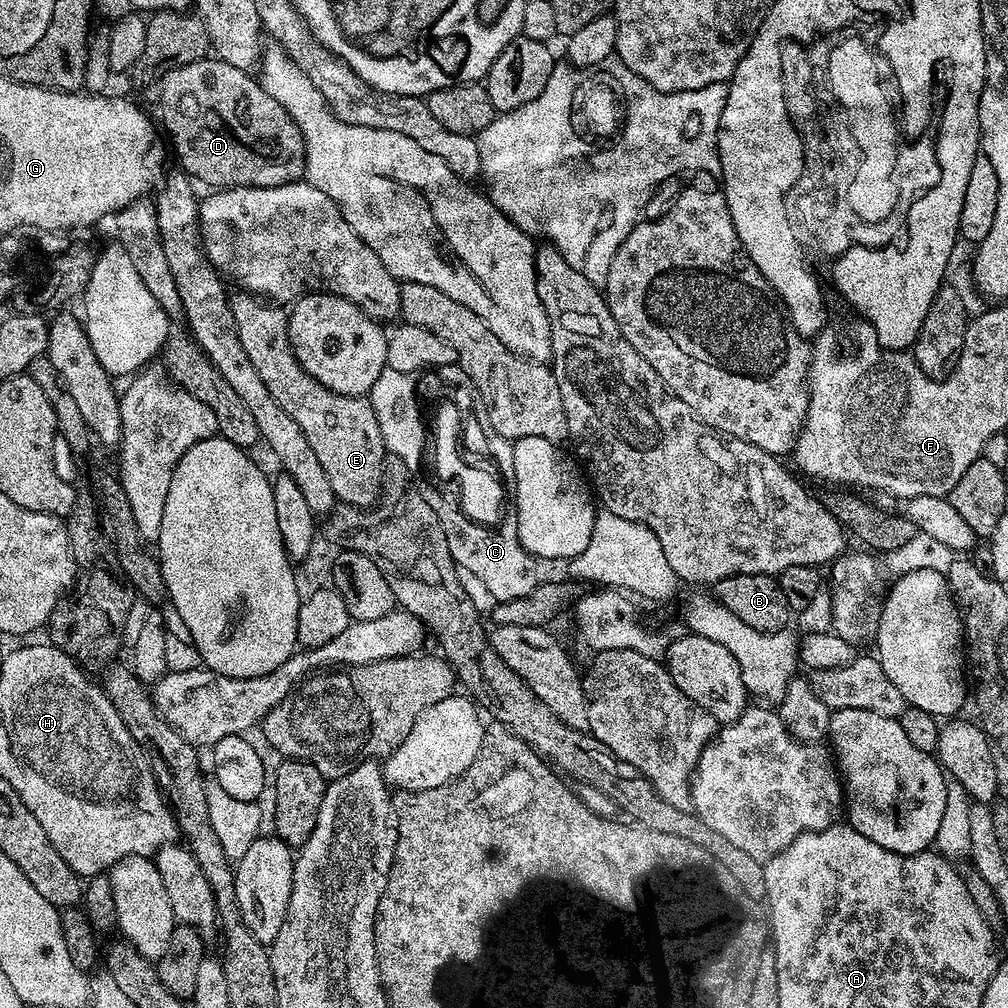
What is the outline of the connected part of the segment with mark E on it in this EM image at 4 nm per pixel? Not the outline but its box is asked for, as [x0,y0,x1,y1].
[230,290,386,509]

